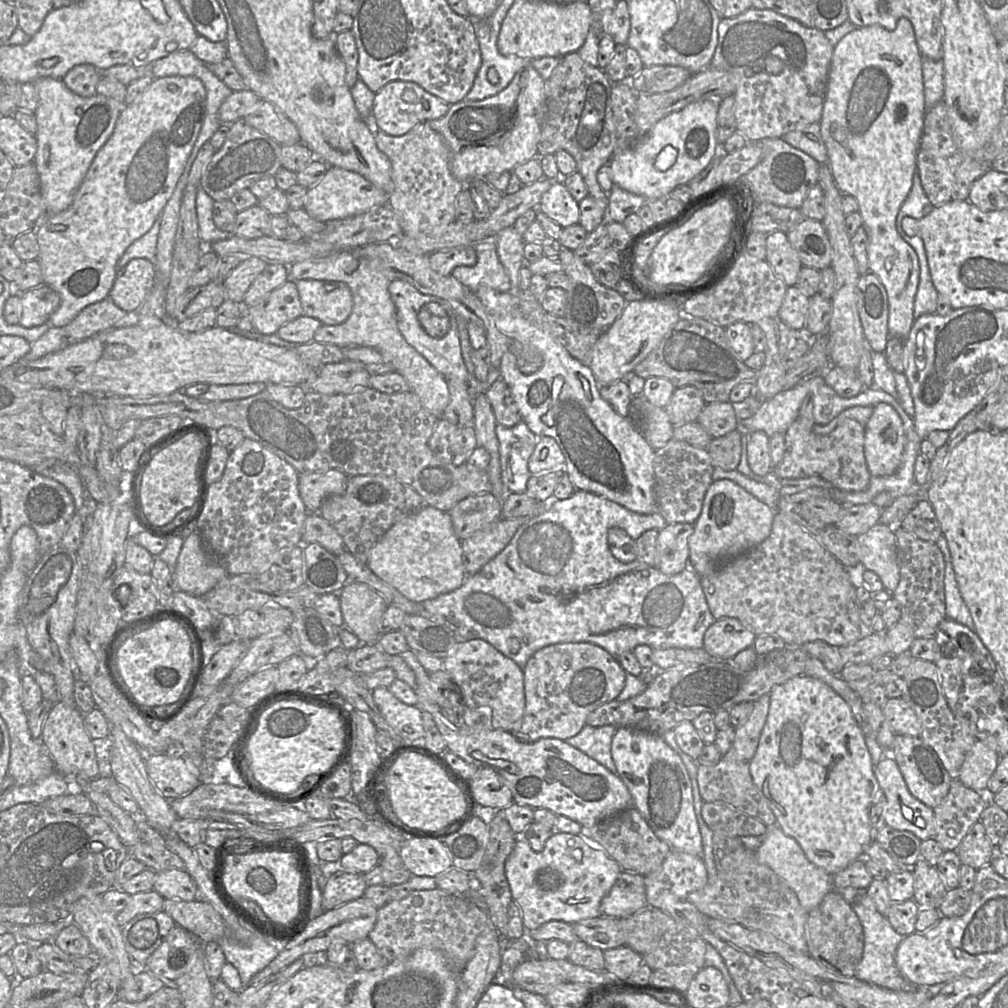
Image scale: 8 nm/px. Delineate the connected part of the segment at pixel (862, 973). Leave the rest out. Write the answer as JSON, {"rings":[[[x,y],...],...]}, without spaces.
{"rings":[[[843,887],[835,890],[837,890],[843,898],[851,904],[852,909],[857,914],[863,927],[863,956],[856,968],[854,976],[862,981],[890,990],[911,992],[918,989],[916,985],[903,977],[896,965],[896,951],[904,936],[899,934],[892,927],[889,920],[878,911],[873,898],[868,893],[868,890],[865,888],[854,887]]]}

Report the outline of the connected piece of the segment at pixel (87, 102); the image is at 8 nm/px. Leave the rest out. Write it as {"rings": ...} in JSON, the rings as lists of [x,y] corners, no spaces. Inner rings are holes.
{"rings":[[[43,77],[34,83],[39,103],[34,112],[37,151],[33,163],[39,175],[46,215],[51,217],[71,206],[97,152],[112,135],[125,102],[97,93],[90,97],[77,95],[62,79]]]}

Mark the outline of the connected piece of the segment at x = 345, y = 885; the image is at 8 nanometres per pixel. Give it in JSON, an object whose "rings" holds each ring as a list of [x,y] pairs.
{"rings":[[[336,872],[327,878],[321,891],[321,906],[324,911],[329,911],[359,899],[367,887],[363,874]]]}

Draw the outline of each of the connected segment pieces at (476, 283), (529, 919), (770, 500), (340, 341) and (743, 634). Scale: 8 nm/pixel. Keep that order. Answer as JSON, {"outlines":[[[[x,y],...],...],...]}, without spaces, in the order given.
{"outlines":[[[[484,239],[473,244],[477,262],[473,266],[458,266],[449,275],[474,292],[479,287],[488,287],[498,292],[512,290],[510,277],[500,262],[494,239]]],[[[558,831],[553,832],[540,852],[534,851],[523,837],[518,837],[505,862],[512,898],[522,910],[527,932],[553,920],[576,924],[600,916],[601,902],[622,871],[616,860],[580,834]]],[[[714,467],[712,476],[713,480],[727,479],[735,482],[772,510],[778,511],[780,495],[777,488],[749,478],[737,470],[723,470],[719,467]]],[[[340,250],[325,257],[314,257],[288,266],[289,280],[314,279],[345,283],[351,290],[353,309],[348,319],[338,325],[321,325],[314,341],[333,344],[340,348],[371,347],[379,351],[401,374],[424,408],[440,418],[450,401],[446,378],[417,350],[410,346],[397,325],[397,311],[388,287],[390,282],[381,270],[379,260],[356,258],[352,250]]],[[[735,618],[717,619],[705,632],[703,647],[716,659],[731,659],[740,651],[752,647],[757,636]]]]}

